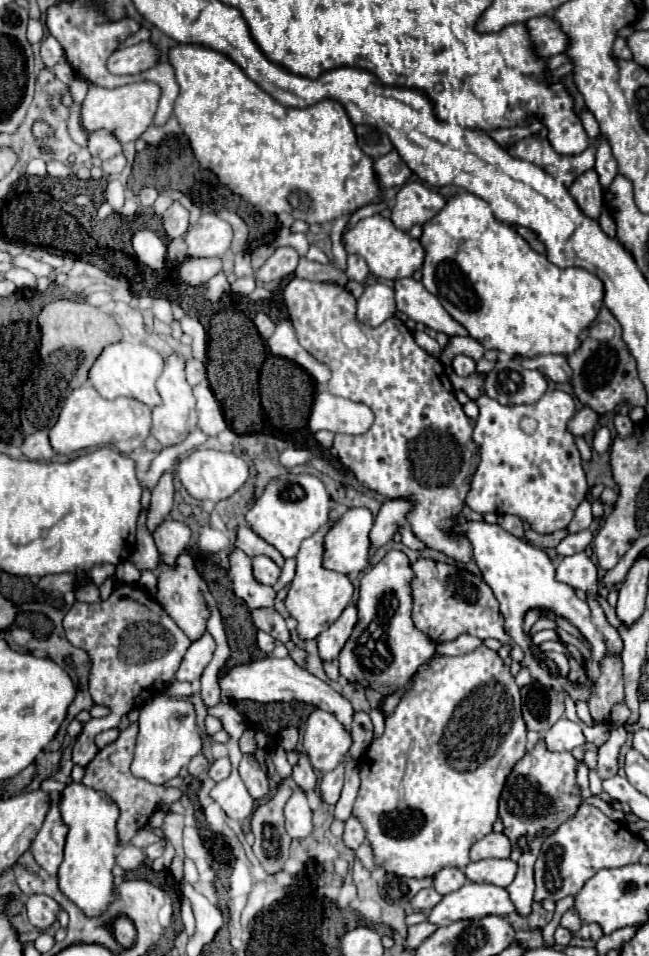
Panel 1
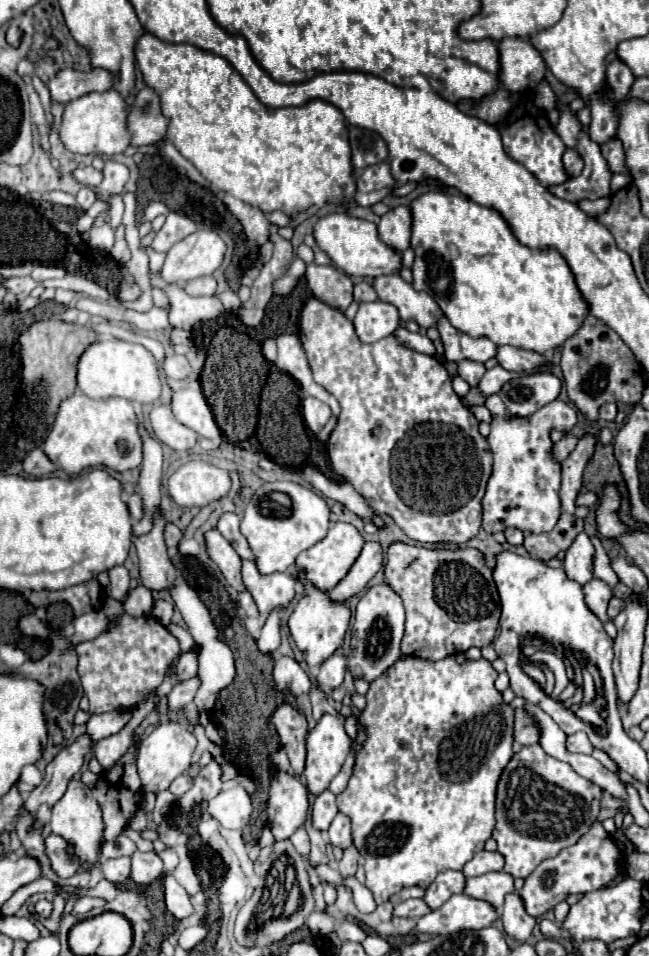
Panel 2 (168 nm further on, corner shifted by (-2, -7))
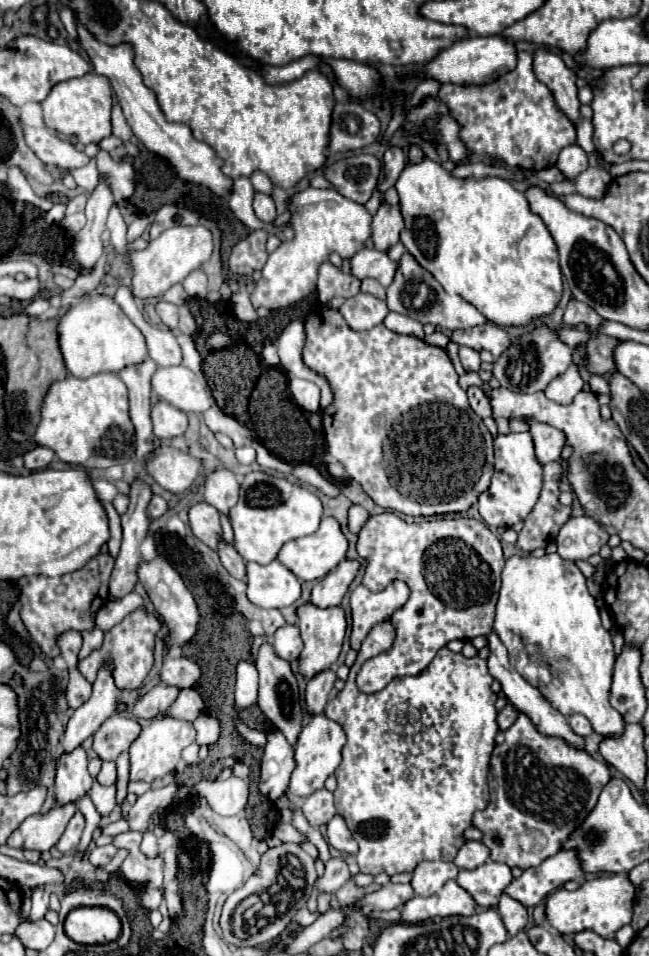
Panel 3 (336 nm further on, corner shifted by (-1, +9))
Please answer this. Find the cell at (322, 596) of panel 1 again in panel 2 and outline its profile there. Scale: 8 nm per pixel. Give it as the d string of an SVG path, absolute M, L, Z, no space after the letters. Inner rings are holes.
M298 572L298 580L304 584L304 596L296 604L296 608L288 620L290 634L296 642L296 646L300 648L304 662L308 666L320 666L334 650L338 650L342 646L344 634L348 630L348 622L350 622L350 608L346 604L332 600L328 596L328 592L316 588L314 584L308 584L304 572Z

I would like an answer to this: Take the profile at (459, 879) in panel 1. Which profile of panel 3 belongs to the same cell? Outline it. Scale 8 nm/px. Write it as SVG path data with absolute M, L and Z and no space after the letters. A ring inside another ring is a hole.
M423 862L415 868L411 886L417 896L433 896L447 880L457 878L459 868L453 862Z

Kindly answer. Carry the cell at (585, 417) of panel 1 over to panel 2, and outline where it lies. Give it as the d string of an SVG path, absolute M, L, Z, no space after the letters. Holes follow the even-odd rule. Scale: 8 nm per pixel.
M564 434L564 438L554 444L554 458L556 458L558 462L562 462L562 460L574 450L576 442L578 442L578 438L576 438L574 434Z

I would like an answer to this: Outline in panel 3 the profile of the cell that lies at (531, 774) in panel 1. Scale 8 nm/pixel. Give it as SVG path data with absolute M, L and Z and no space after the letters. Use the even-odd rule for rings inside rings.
M519 714L515 724L503 732L503 742L495 746L491 762L489 762L489 804L485 810L475 812L473 826L481 830L481 842L489 848L489 858L495 862L503 862L509 868L533 868L539 866L545 858L559 852L559 846L567 840L567 836L587 818L587 814L597 804L597 798L603 786L611 780L609 764L591 758L585 750L577 750L565 740L557 736L541 734L527 714ZM493 836L501 838L501 844L493 840Z

